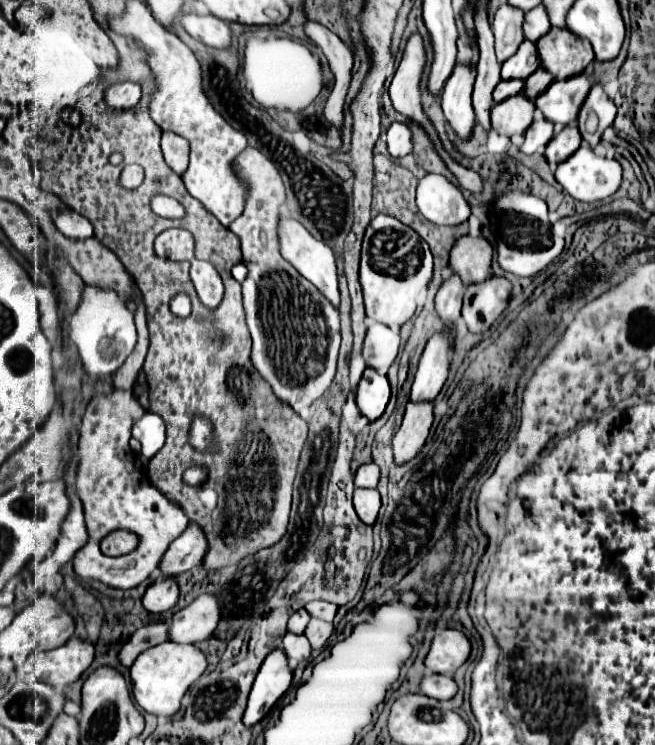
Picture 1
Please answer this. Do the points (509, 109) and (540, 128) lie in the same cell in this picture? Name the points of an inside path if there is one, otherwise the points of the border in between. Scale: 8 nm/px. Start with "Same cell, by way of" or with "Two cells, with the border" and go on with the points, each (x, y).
Two cells, with the border (524, 135), (526, 133), (526, 130), (530, 127), (530, 124), (533, 122), (533, 115), (535, 114), (535, 109), (537, 109)

